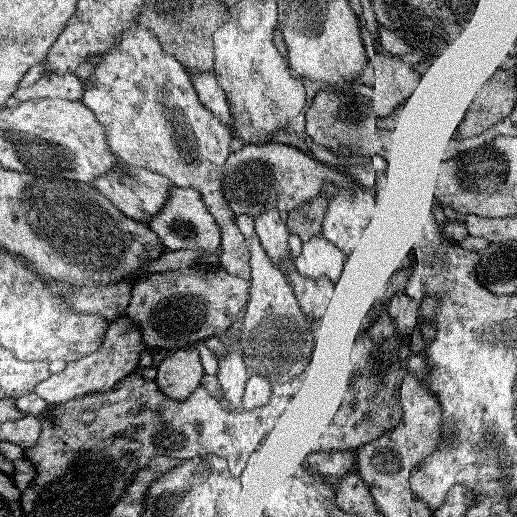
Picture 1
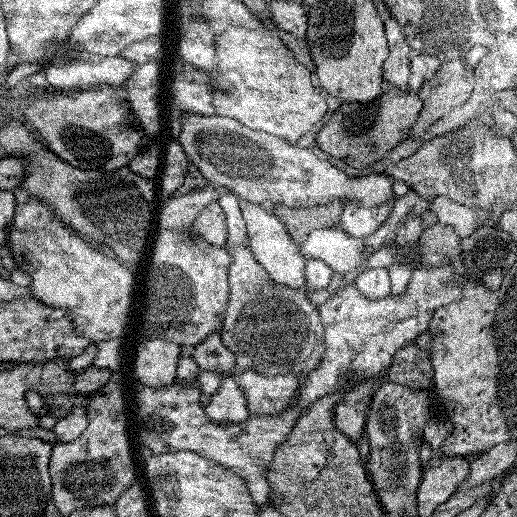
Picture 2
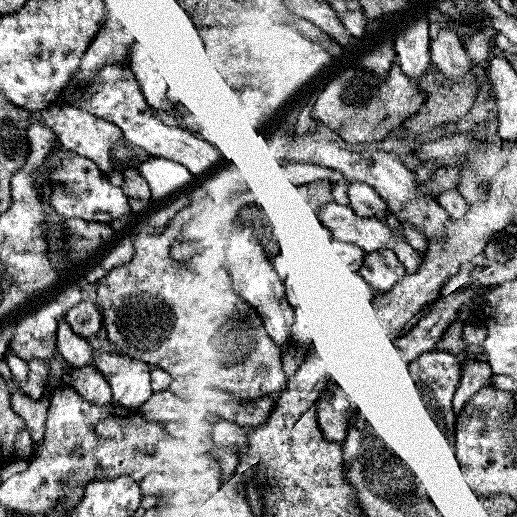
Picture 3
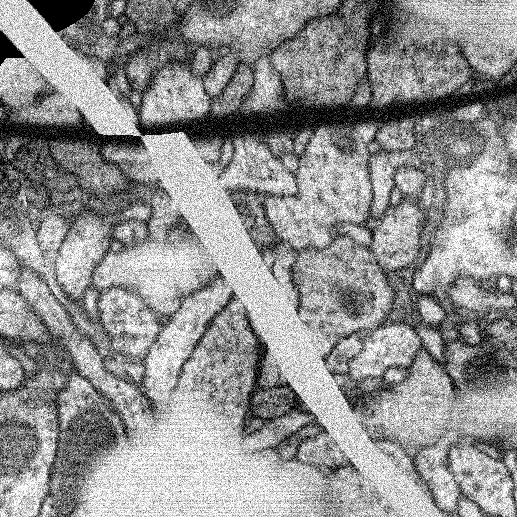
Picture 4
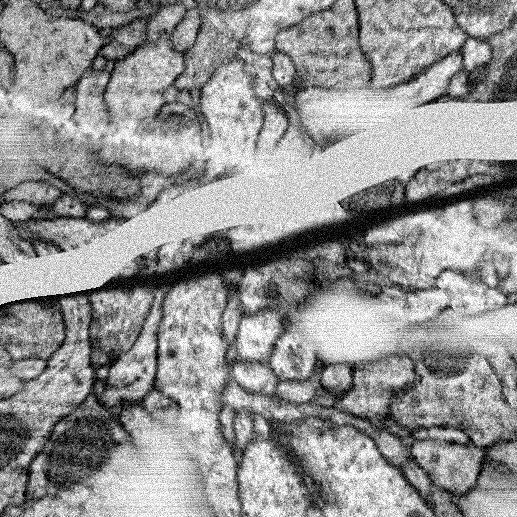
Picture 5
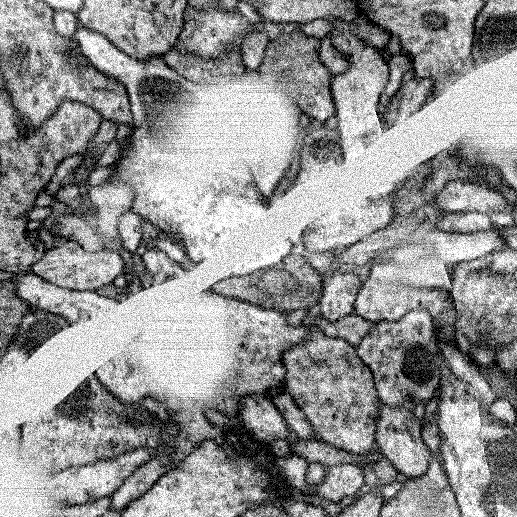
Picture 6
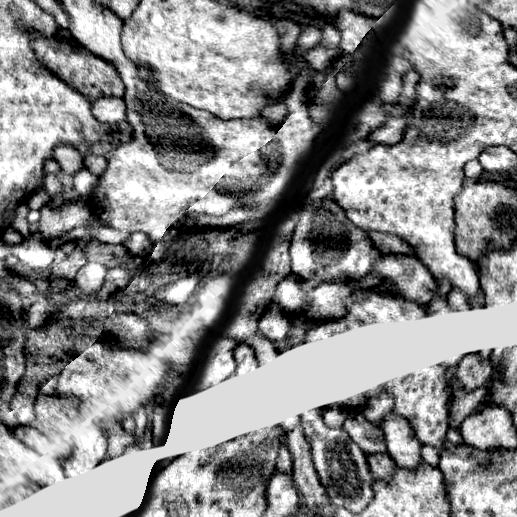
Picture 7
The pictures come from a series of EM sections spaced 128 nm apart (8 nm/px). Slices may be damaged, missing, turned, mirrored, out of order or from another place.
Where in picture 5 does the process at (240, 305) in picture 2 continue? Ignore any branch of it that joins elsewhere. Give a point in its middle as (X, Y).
(187, 336)

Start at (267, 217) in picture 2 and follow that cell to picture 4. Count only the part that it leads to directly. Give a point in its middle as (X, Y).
(176, 339)

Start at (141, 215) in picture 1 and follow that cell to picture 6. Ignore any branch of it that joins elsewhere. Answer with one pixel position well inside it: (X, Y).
(113, 202)

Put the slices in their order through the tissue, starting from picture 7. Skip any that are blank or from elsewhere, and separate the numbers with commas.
7, 6, 5, 4, 3, 2, 1

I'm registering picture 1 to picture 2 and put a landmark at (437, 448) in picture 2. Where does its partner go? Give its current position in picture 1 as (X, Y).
(454, 468)

